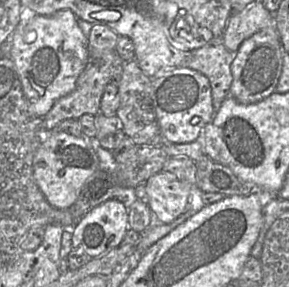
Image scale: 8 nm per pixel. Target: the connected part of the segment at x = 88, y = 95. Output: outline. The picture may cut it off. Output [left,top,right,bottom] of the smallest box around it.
[42,48,124,131]

